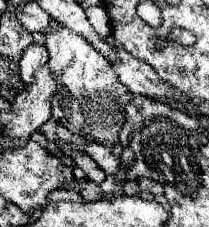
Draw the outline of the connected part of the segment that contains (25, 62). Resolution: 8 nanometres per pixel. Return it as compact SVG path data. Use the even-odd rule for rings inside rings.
M32 44L32 46L24 52L24 56L22 56L22 60L20 60L20 78L22 78L22 82L24 82L26 86L30 86L32 78L34 78L34 72L36 72L42 64L46 64L46 62L48 62L48 52L46 52L46 48L40 46L40 44Z

